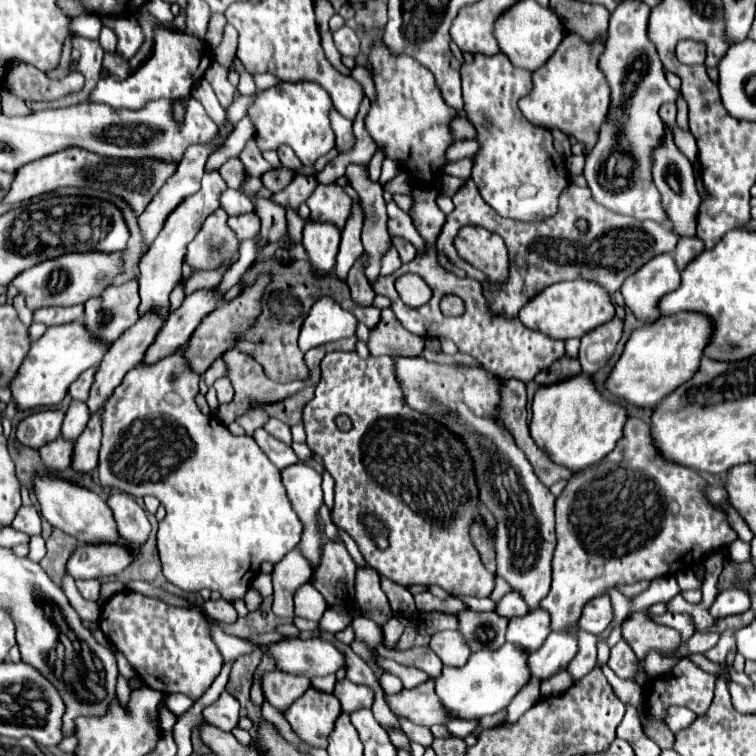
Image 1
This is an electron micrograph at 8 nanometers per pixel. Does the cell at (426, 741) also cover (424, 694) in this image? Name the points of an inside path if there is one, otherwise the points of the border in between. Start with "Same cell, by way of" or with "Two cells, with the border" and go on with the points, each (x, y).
Two cells, with the border (397, 716), (401, 716), (403, 717), (403, 719), (408, 719), (410, 720), (410, 722), (413, 722), (414, 724), (425, 726), (430, 729)

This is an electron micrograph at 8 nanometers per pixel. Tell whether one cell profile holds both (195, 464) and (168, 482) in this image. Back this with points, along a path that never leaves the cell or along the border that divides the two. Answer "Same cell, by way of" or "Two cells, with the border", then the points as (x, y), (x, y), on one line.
Same cell, by way of (183, 474)

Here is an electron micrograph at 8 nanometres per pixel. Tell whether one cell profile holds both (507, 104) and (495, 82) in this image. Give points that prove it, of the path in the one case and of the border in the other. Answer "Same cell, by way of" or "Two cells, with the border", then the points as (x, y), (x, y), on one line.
Same cell, by way of (508, 82)

